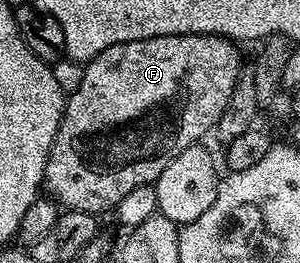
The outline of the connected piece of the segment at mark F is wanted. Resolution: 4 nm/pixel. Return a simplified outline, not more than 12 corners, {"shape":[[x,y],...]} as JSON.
{"shape":[[223,35],[103,49],[45,166],[112,212],[212,132],[243,72]]}

